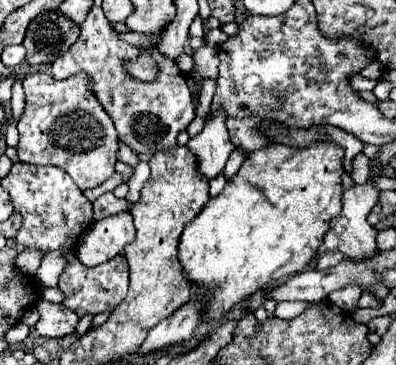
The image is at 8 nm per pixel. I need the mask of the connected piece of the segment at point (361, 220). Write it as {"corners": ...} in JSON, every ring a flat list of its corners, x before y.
{"corners":[[370,175,370,181,366,185,354,185,352,189,344,191,344,207,342,207,342,213,336,219,332,219,330,231,324,235,324,243,320,245,320,251,318,251,316,257,320,257,324,251,332,251,332,249,342,251,352,261,368,261,368,259,374,257,374,253,378,251,376,237,374,235,378,235,378,233,374,233,374,227,366,221,368,213,378,203,378,191,372,185,374,179,376,177]]}

